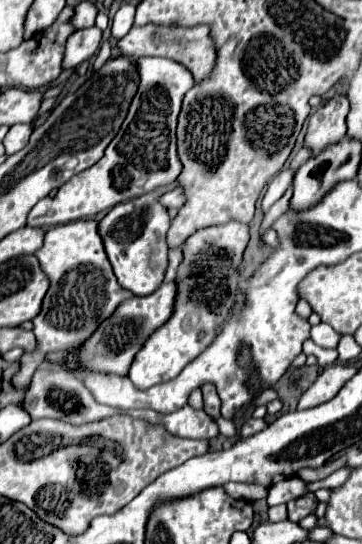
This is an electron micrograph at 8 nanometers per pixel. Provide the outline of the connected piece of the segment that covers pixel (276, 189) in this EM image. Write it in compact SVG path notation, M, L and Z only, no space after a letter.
M287 167L287 169L283 169L281 173L277 173L275 177L273 177L273 181L269 183L269 187L267 187L267 193L265 193L265 197L263 197L263 211L269 211L269 207L287 191L287 187L291 185L291 181L293 181L293 177L295 177L295 171L291 169L291 167Z

